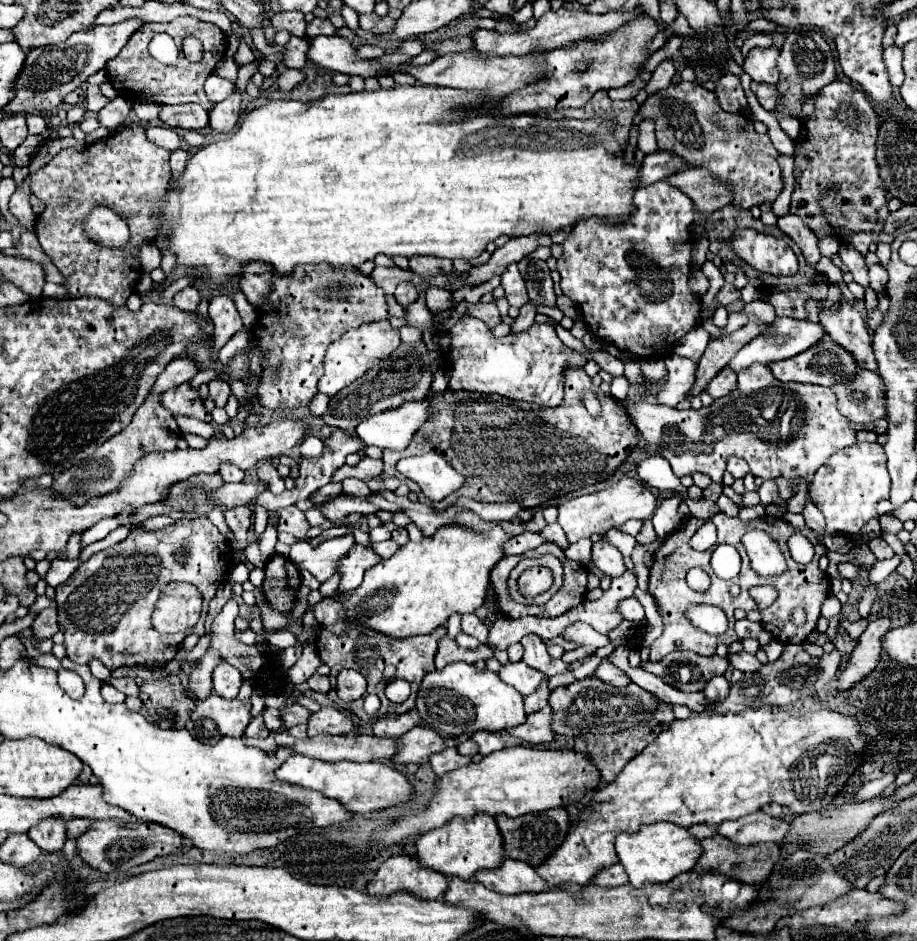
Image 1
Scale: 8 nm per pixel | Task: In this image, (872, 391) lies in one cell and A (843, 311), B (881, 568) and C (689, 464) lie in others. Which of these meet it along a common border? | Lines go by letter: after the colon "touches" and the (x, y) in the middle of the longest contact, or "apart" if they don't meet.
A: touches (869, 369)
B: apart
C: touches (838, 406)

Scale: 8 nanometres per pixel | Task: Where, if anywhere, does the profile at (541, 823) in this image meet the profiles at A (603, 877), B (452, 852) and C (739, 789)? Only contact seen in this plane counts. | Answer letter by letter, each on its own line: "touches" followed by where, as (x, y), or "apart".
A: apart
B: touches (500, 837)
C: touches (556, 849)

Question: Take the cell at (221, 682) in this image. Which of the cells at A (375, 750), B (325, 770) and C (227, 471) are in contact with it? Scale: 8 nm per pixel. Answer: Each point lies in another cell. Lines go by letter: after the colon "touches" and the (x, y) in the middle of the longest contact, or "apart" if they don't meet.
A: apart
B: apart
C: apart

